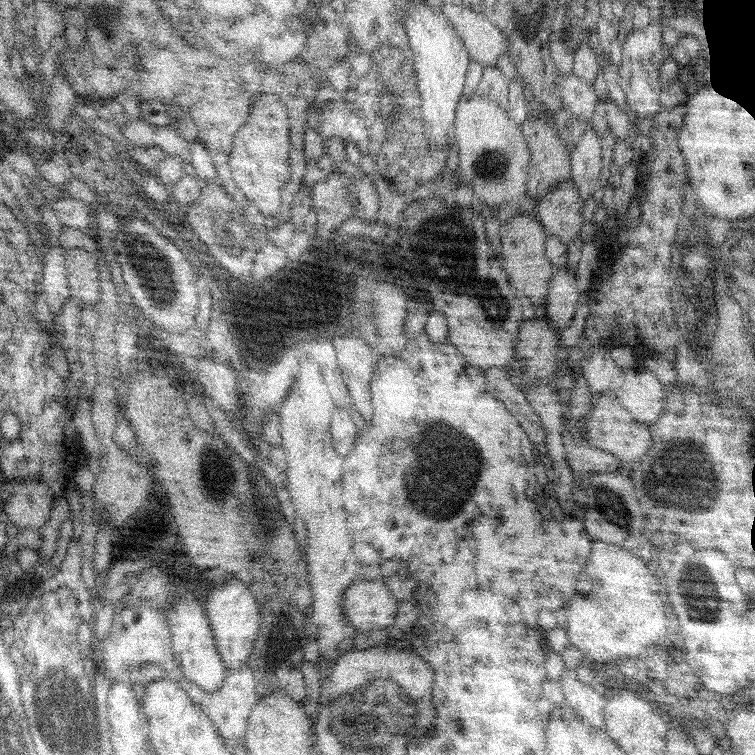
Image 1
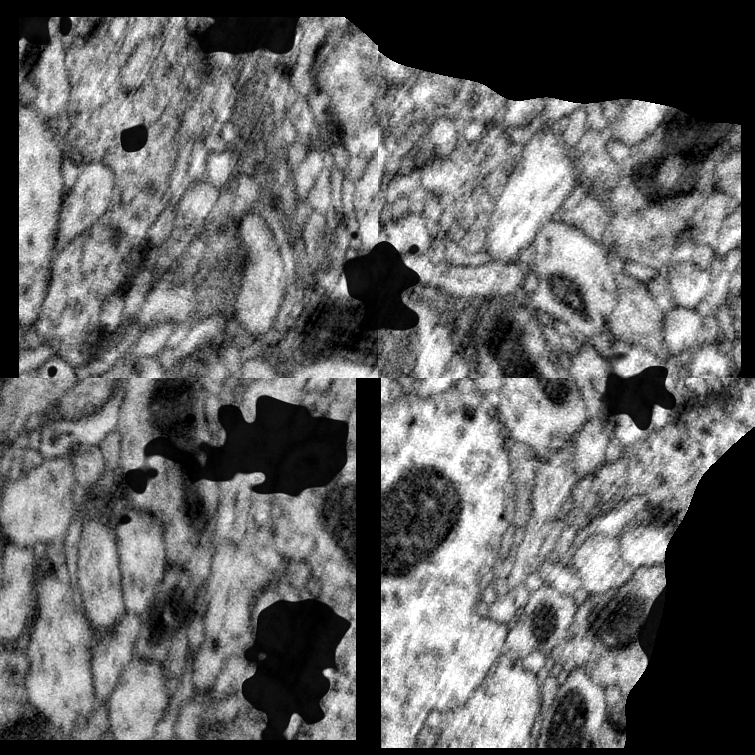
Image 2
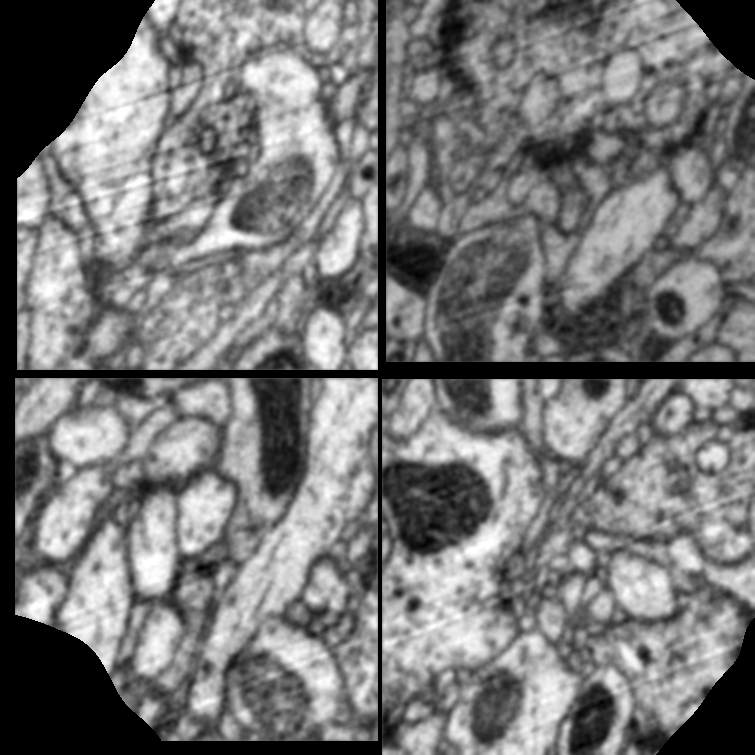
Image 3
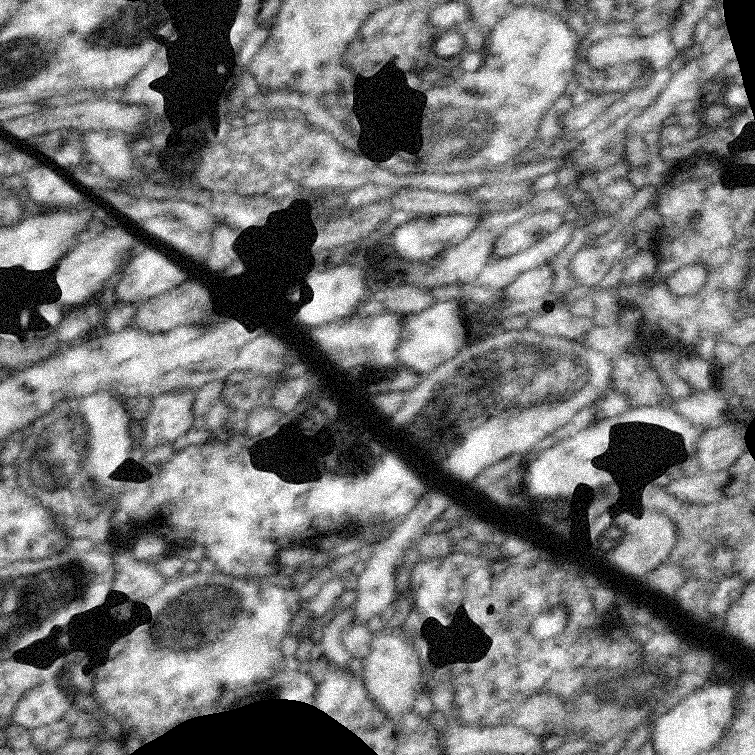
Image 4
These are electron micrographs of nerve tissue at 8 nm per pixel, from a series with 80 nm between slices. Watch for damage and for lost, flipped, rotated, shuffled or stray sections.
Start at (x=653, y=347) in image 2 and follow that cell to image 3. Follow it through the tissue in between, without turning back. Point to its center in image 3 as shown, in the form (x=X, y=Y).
(x=743, y=332)

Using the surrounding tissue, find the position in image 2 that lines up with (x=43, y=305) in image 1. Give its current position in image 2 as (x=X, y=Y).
(x=140, y=229)

